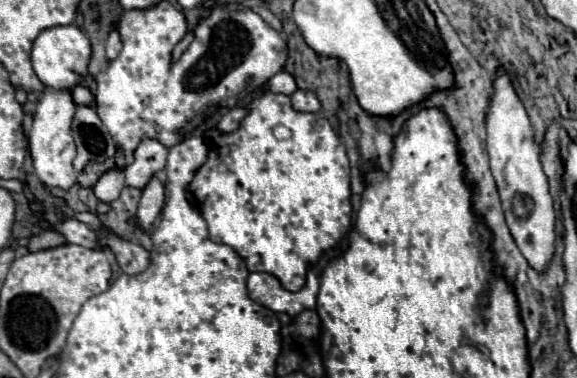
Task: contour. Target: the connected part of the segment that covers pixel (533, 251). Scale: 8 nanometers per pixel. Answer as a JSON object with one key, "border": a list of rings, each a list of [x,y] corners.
{"border":[[[501,73],[493,83],[493,97],[487,113],[487,151],[491,159],[491,171],[501,195],[507,227],[535,271],[545,271],[555,255],[555,209],[549,193],[547,177],[541,169],[539,145],[533,141],[533,127],[529,115],[519,101],[517,93],[509,85],[509,77]]]}

